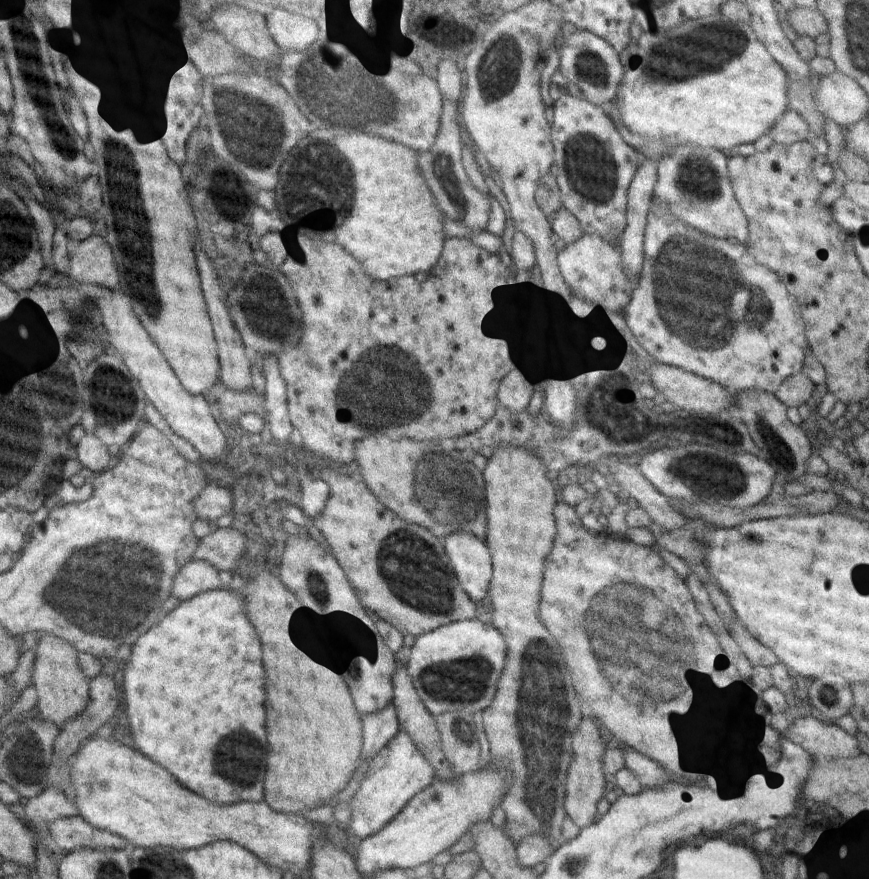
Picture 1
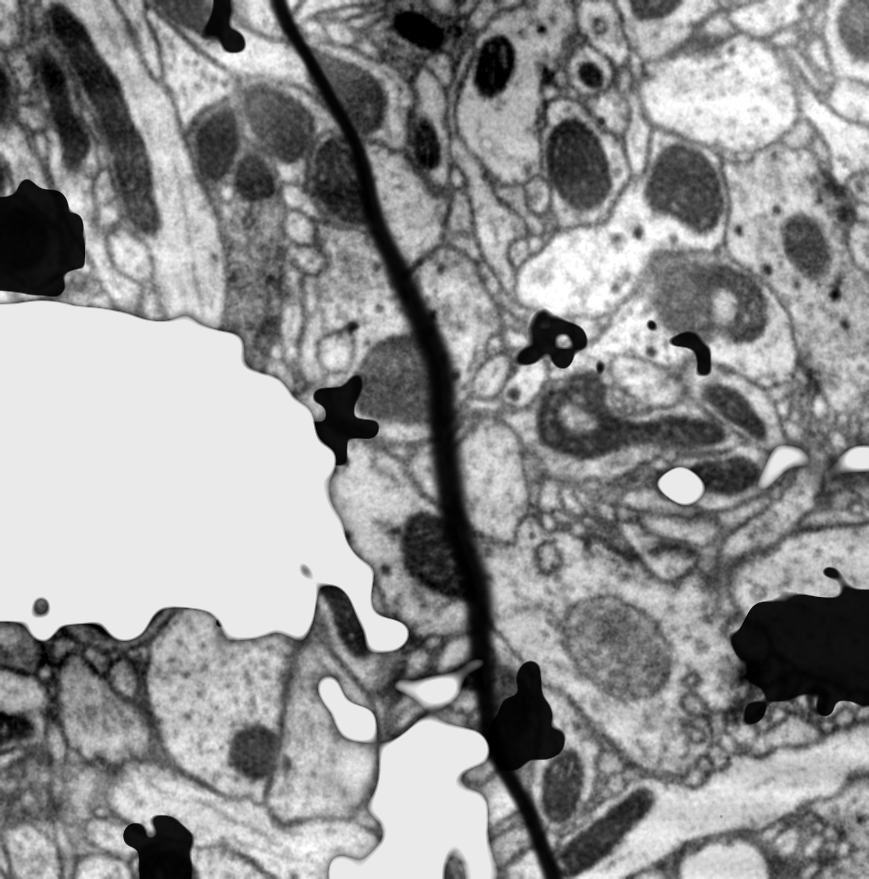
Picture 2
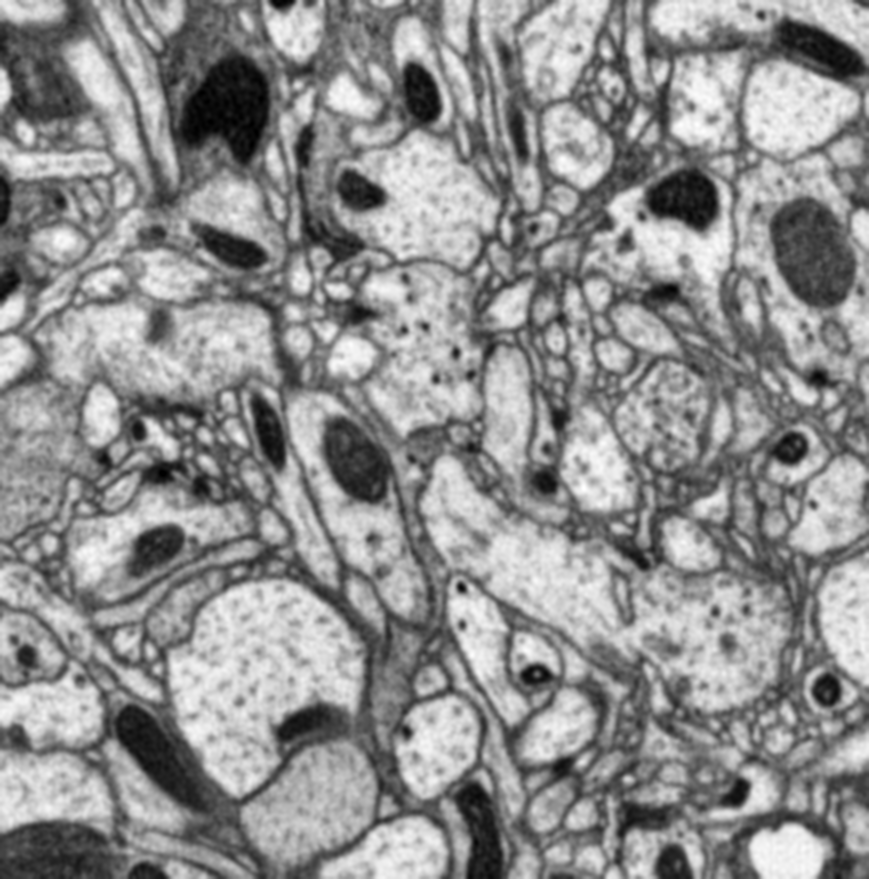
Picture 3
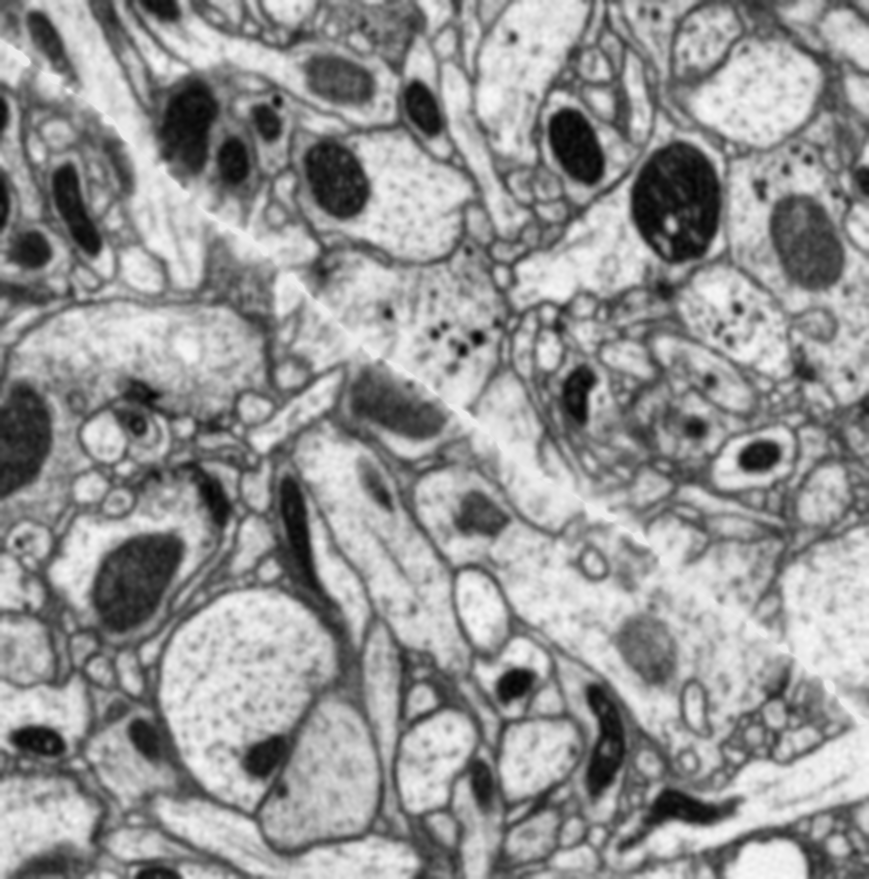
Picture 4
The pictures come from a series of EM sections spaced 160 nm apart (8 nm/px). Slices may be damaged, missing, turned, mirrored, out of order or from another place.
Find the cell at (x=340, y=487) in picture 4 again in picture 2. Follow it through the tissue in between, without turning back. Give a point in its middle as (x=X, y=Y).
(x=431, y=568)

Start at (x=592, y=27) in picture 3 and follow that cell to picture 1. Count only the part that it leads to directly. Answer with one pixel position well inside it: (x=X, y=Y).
(x=503, y=108)

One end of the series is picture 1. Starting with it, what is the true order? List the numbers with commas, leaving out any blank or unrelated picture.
1, 2, 4, 3

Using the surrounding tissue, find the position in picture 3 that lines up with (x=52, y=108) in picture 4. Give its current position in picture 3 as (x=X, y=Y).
(x=42, y=103)

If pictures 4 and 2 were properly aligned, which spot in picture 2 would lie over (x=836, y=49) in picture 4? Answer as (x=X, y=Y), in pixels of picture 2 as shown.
(x=837, y=58)

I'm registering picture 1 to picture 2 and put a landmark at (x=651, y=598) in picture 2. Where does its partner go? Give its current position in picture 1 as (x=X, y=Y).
(x=670, y=593)

